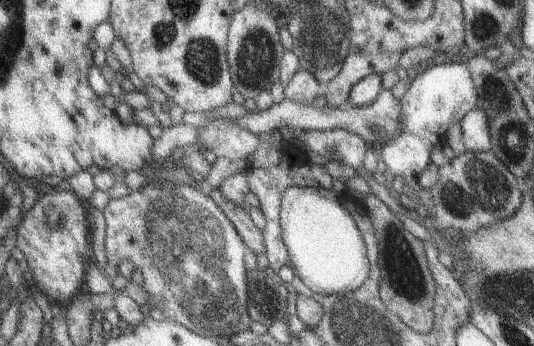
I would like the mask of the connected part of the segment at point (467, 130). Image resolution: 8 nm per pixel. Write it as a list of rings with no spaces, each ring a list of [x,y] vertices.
[[[473,108],[467,112],[459,121],[461,142],[464,151],[486,152],[491,149],[489,132],[487,132],[487,121],[485,114],[479,108]]]

